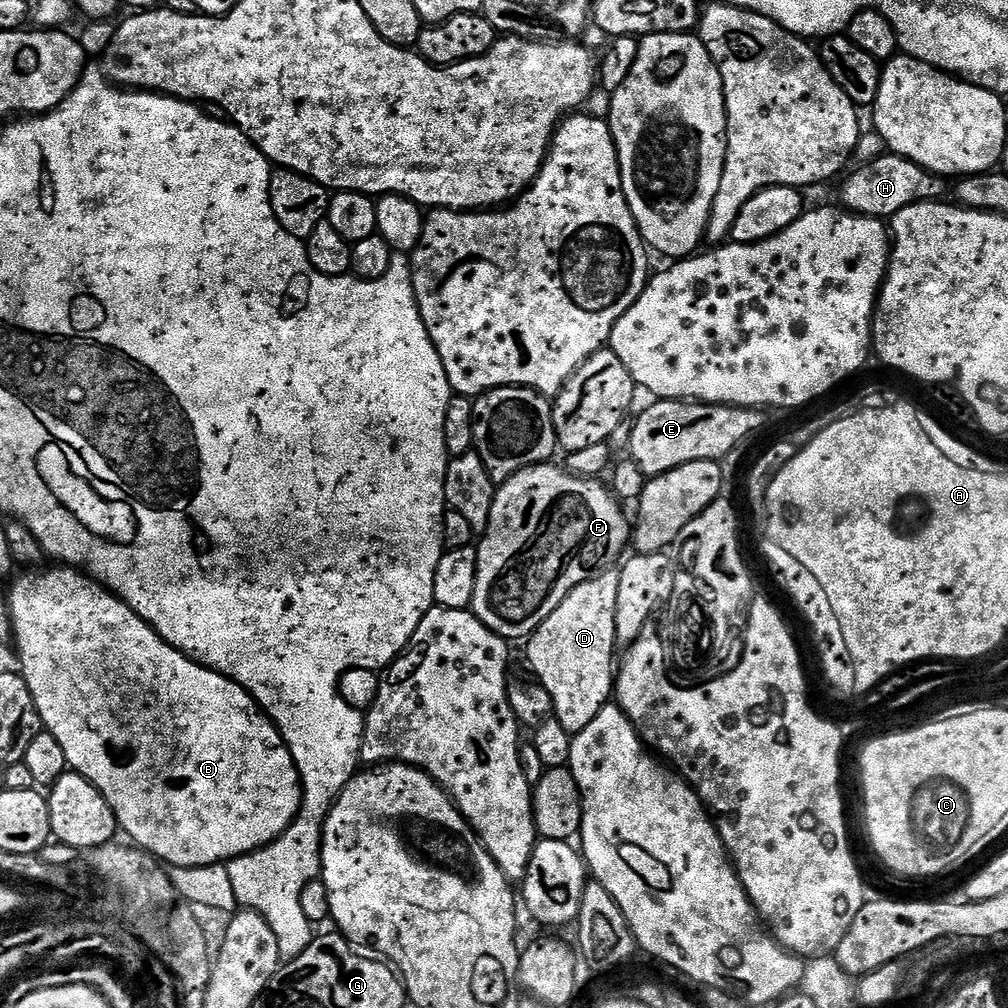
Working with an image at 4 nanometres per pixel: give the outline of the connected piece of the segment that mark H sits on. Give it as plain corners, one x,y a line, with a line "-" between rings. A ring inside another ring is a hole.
895,154
882,155
869,164
860,164
854,168
843,177
845,180
840,188
839,203
858,216
891,218
898,214
898,210
911,204
943,201
947,197
944,195
950,192
950,184
945,177
927,172
922,166

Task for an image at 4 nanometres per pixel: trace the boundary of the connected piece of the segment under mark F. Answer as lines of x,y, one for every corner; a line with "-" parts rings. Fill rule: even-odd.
549,462
523,468
497,487
488,528
479,537
480,544
478,540
476,548
478,578
471,611
503,640
523,641
531,636
554,610
558,610
562,598
566,598
574,586
592,579
609,562
619,561
620,551
629,547
629,517
628,520
624,517
621,501
612,494
609,485
600,483
604,482
575,476
567,467
560,465
559,468
556,462

